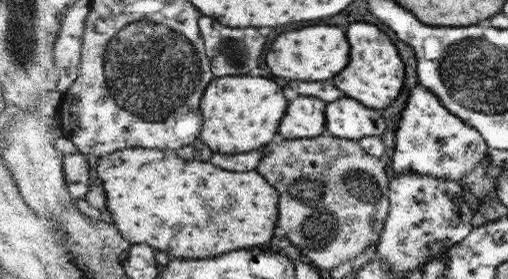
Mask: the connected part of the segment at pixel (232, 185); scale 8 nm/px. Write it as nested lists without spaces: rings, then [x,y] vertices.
[[[128,148],[94,159],[110,200],[116,226],[134,244],[150,244],[178,258],[212,258],[240,248],[264,246],[274,240],[281,219],[281,192],[260,172],[228,172],[210,162],[192,162],[174,150]]]

